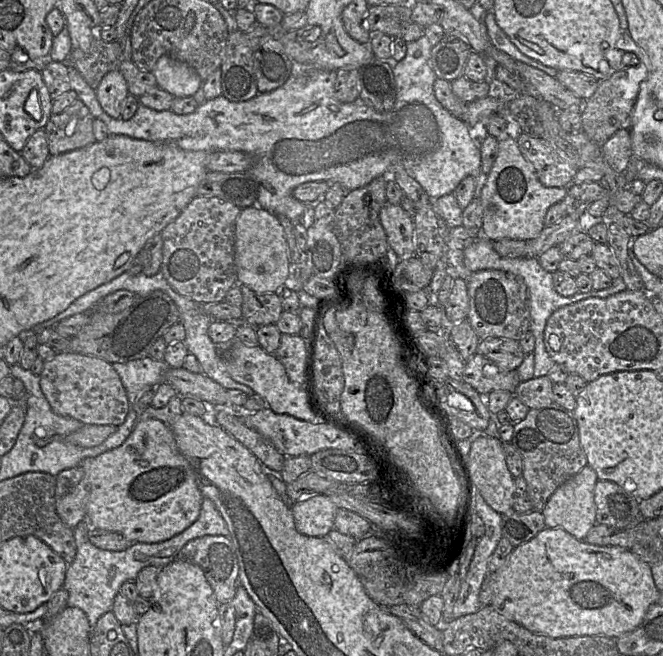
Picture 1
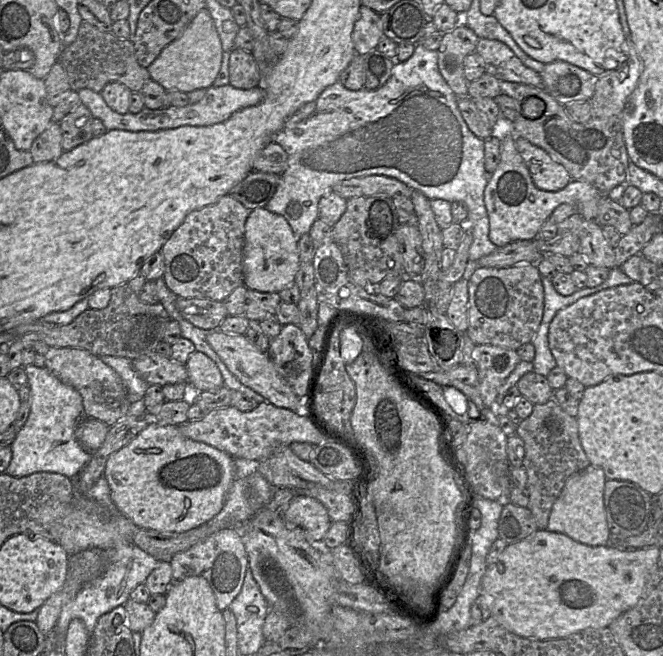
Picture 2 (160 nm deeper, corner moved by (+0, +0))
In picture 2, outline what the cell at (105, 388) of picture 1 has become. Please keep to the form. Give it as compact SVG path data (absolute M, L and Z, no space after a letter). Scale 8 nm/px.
M51 346L46 356L46 368L63 383L74 387L82 396L84 417L95 418L113 426L123 418L131 405L127 388L114 369L88 350Z

